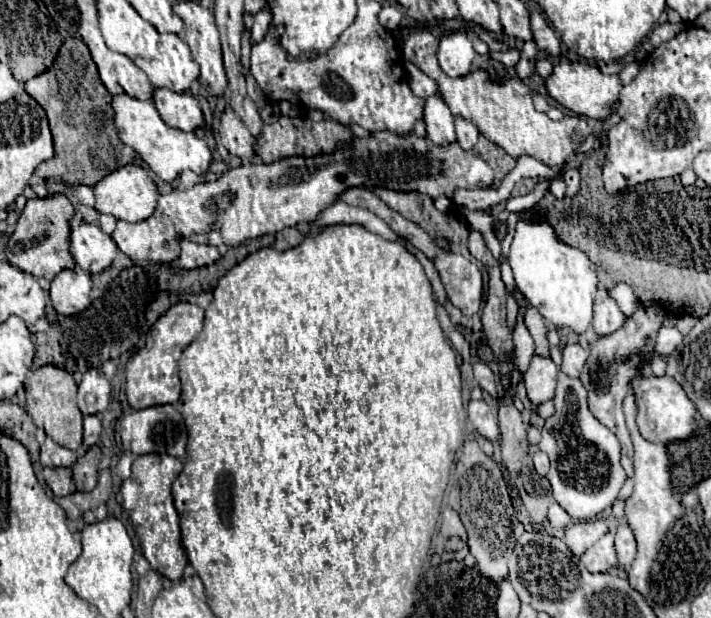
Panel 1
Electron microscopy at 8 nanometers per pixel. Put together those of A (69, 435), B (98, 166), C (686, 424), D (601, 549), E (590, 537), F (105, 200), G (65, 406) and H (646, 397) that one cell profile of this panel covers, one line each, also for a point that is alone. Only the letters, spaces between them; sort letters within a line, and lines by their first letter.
A G
B
C H
D
E
F

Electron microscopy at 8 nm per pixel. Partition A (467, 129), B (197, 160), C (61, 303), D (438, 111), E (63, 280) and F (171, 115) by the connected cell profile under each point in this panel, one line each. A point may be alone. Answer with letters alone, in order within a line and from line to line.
A
B
C E
D
F

